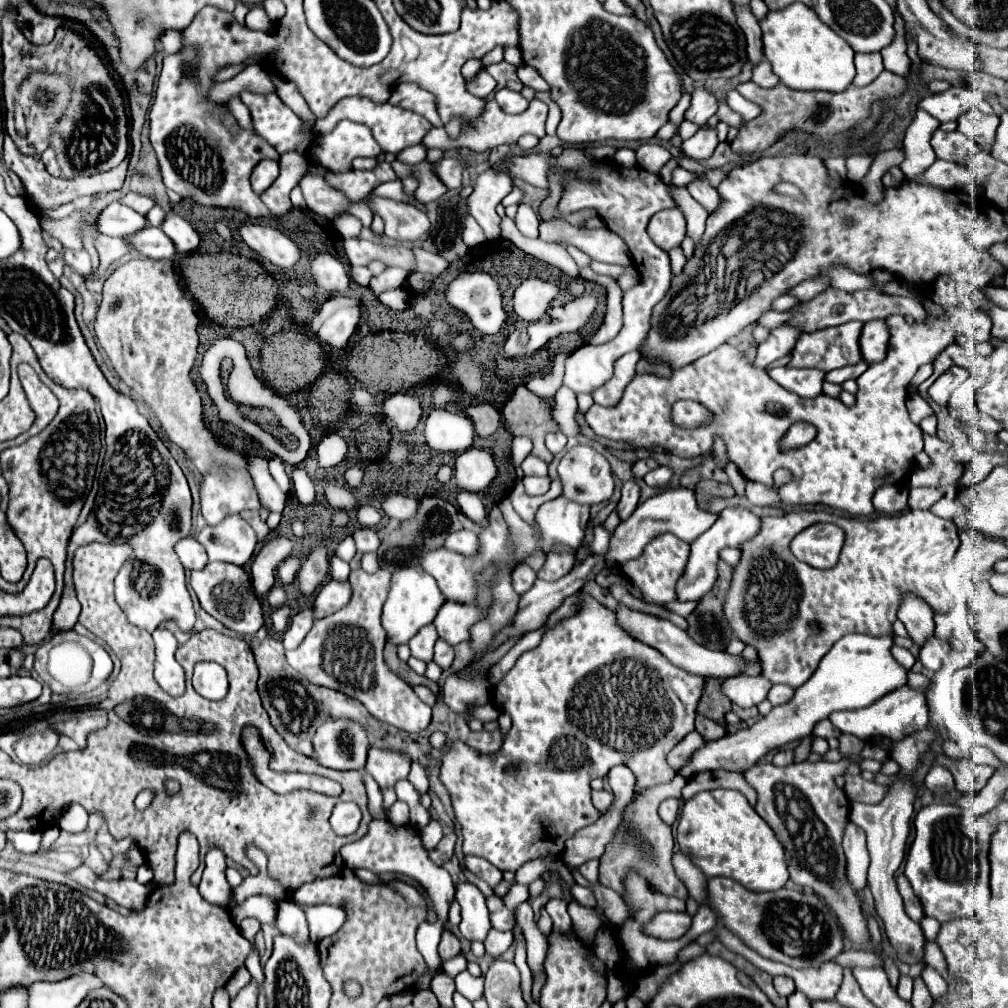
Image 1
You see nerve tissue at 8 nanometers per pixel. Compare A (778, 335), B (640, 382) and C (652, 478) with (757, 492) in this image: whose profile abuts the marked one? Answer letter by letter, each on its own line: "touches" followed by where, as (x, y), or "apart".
A: apart
B: touches (761, 483)
C: apart

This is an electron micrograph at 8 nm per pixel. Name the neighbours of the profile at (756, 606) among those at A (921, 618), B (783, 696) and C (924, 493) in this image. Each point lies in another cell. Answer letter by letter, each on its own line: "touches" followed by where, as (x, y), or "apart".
A: touches (919, 597)
B: touches (785, 684)
C: touches (918, 508)

